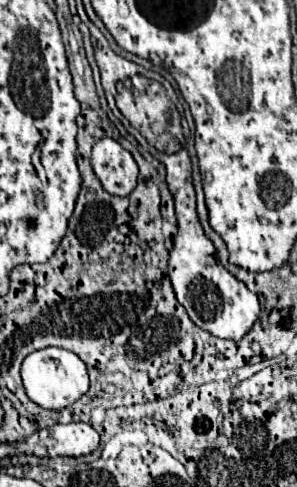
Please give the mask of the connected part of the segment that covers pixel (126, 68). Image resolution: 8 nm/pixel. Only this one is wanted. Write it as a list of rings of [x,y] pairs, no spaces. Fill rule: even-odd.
[[[86,19],[86,25],[90,29],[90,39],[92,39],[92,47],[94,47],[94,57],[96,57],[96,65],[100,69],[102,75],[102,87],[106,93],[116,93],[116,83],[120,79],[130,77],[132,73],[136,73],[136,65],[126,61],[124,57],[116,55],[110,47],[108,41],[104,39],[104,35],[98,31],[96,25],[92,25],[90,19]]]

